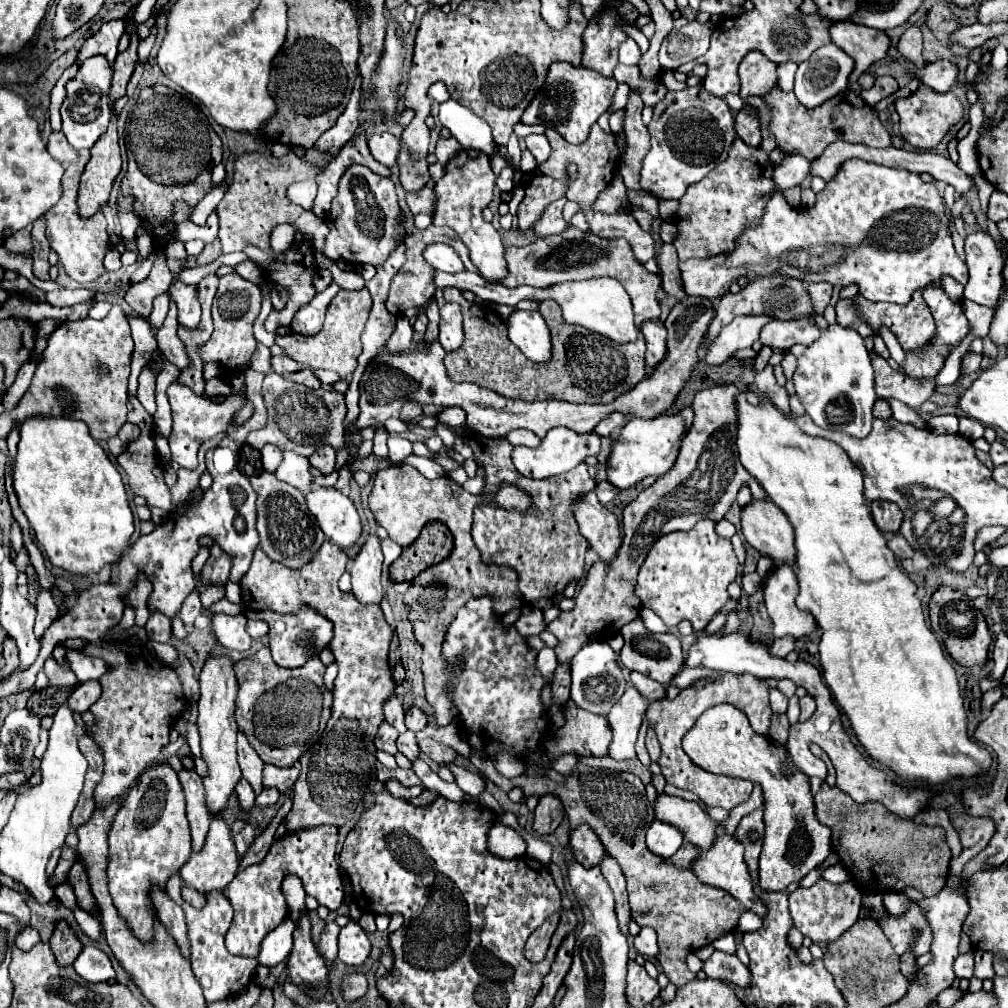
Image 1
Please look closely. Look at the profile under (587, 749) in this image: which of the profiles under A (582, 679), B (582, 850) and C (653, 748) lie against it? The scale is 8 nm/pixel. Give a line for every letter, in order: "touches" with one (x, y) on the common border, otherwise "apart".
A: touches (586, 709)
B: apart
C: apart

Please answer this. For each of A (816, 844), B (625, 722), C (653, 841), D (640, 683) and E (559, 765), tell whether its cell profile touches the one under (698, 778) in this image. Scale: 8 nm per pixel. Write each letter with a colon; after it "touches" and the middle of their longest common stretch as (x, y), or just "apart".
A: touches (712, 771)
B: touches (645, 709)
C: apart
D: touches (657, 700)
E: apart

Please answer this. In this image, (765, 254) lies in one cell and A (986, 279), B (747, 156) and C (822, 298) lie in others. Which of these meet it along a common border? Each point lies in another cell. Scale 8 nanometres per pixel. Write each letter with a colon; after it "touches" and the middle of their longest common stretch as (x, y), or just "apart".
A: touches (968, 272)
B: touches (735, 238)
C: touches (821, 281)

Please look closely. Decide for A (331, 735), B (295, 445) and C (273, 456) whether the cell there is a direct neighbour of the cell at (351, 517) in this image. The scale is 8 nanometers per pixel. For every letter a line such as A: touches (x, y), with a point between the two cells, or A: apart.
A: touches (334, 543)
B: apart
C: apart

